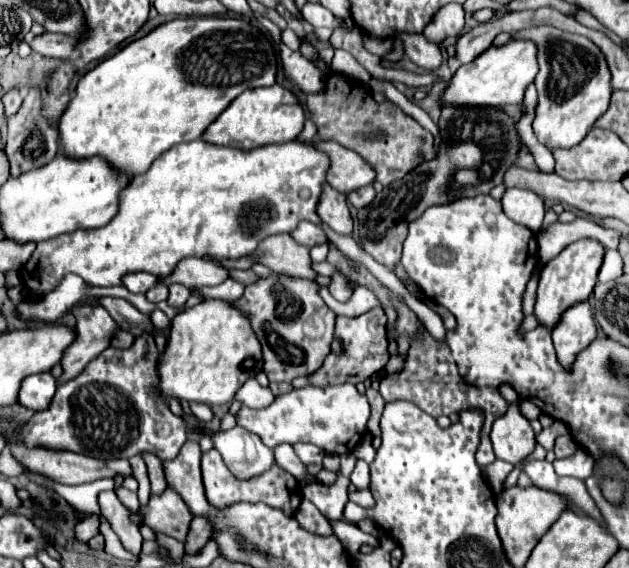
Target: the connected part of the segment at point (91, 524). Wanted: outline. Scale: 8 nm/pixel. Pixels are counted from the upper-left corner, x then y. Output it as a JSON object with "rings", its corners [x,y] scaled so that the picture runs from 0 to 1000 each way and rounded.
{"rings":[[[143,907],[140,914],[127,917],[118,928],[118,949],[127,956],[137,956],[143,945],[149,945],[156,938],[156,928],[159,928],[159,914],[153,907]]]}

